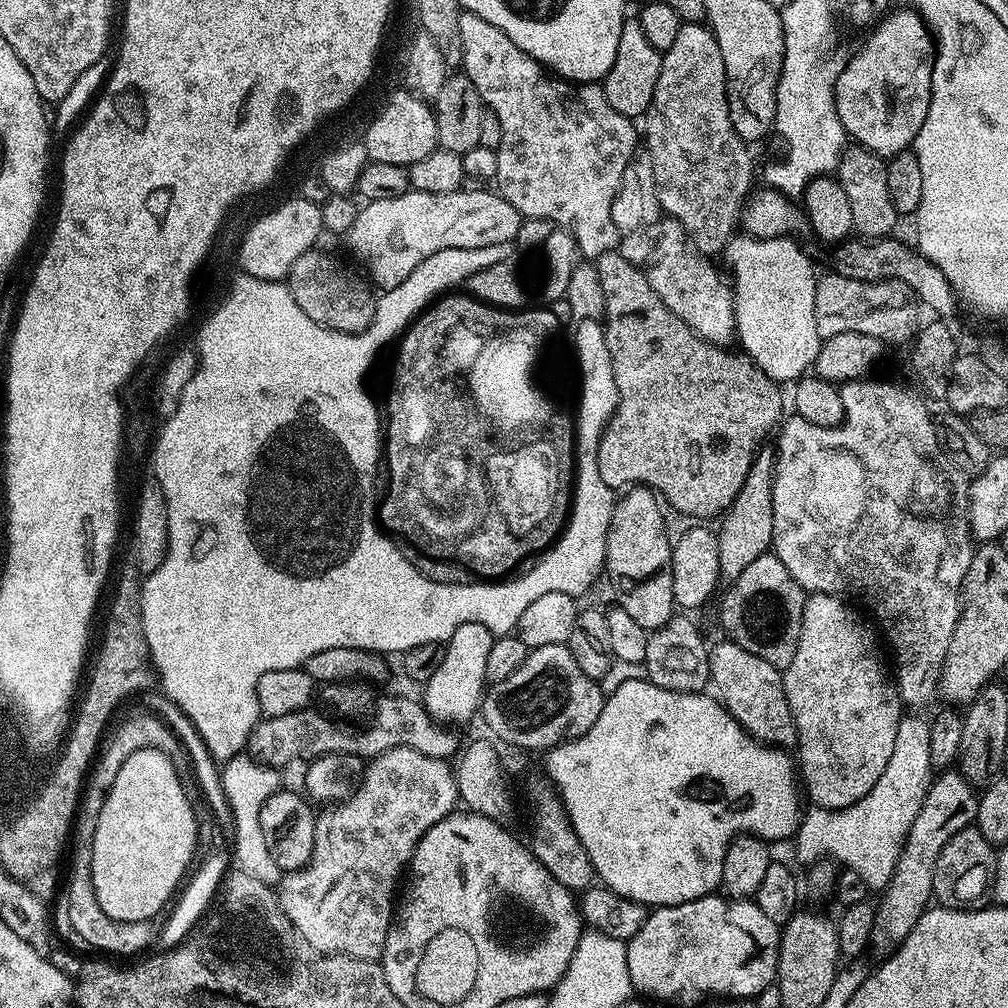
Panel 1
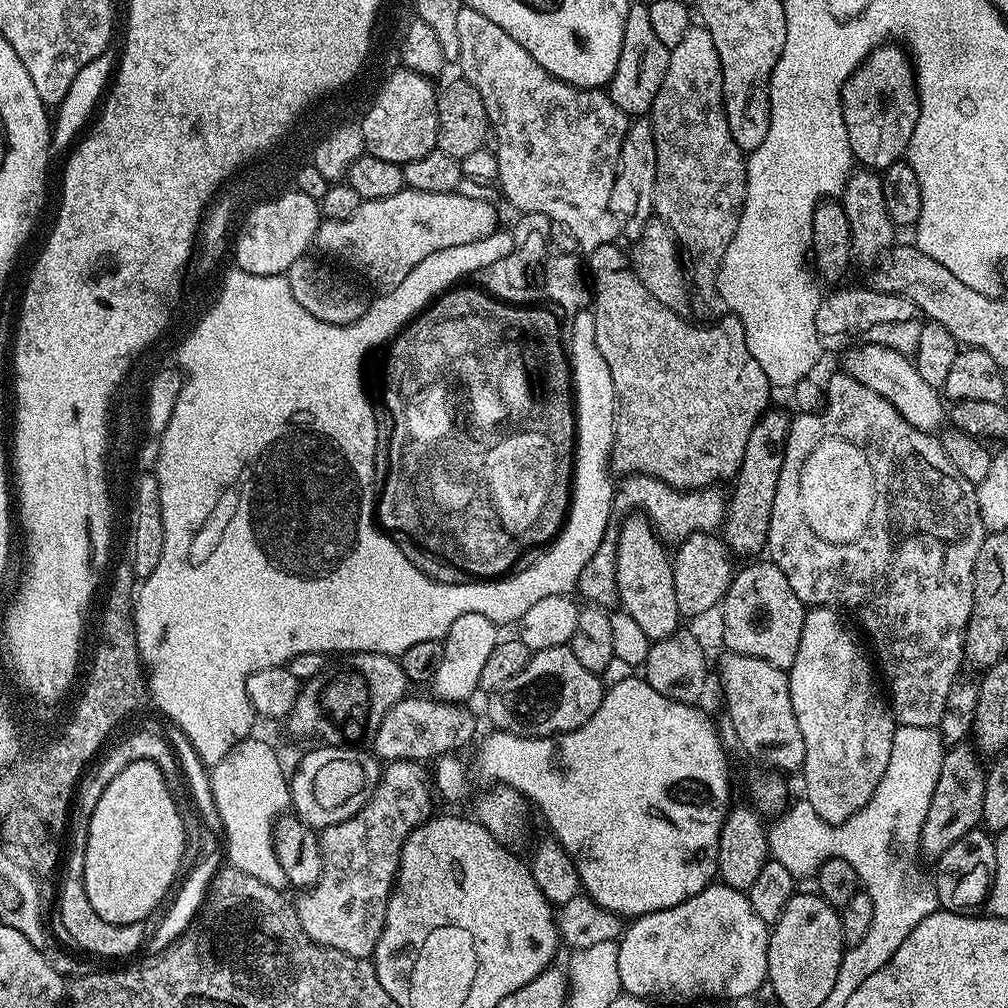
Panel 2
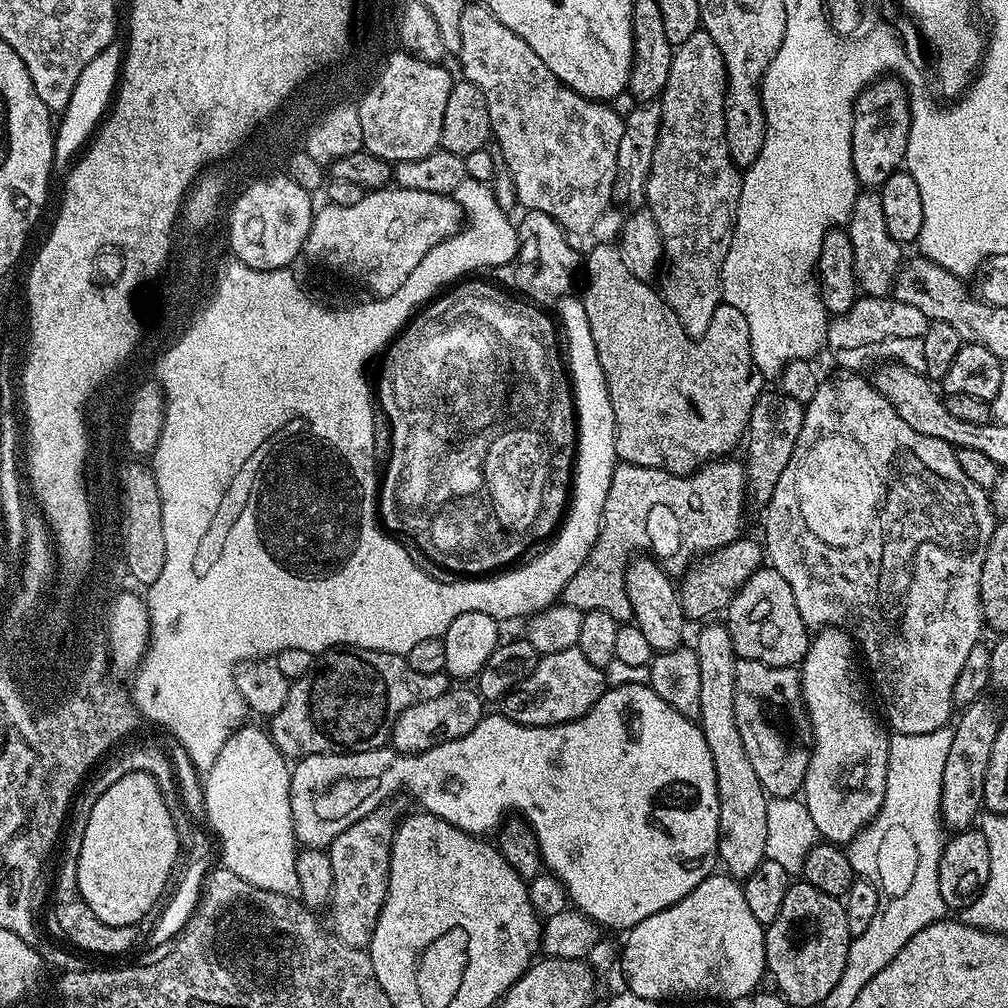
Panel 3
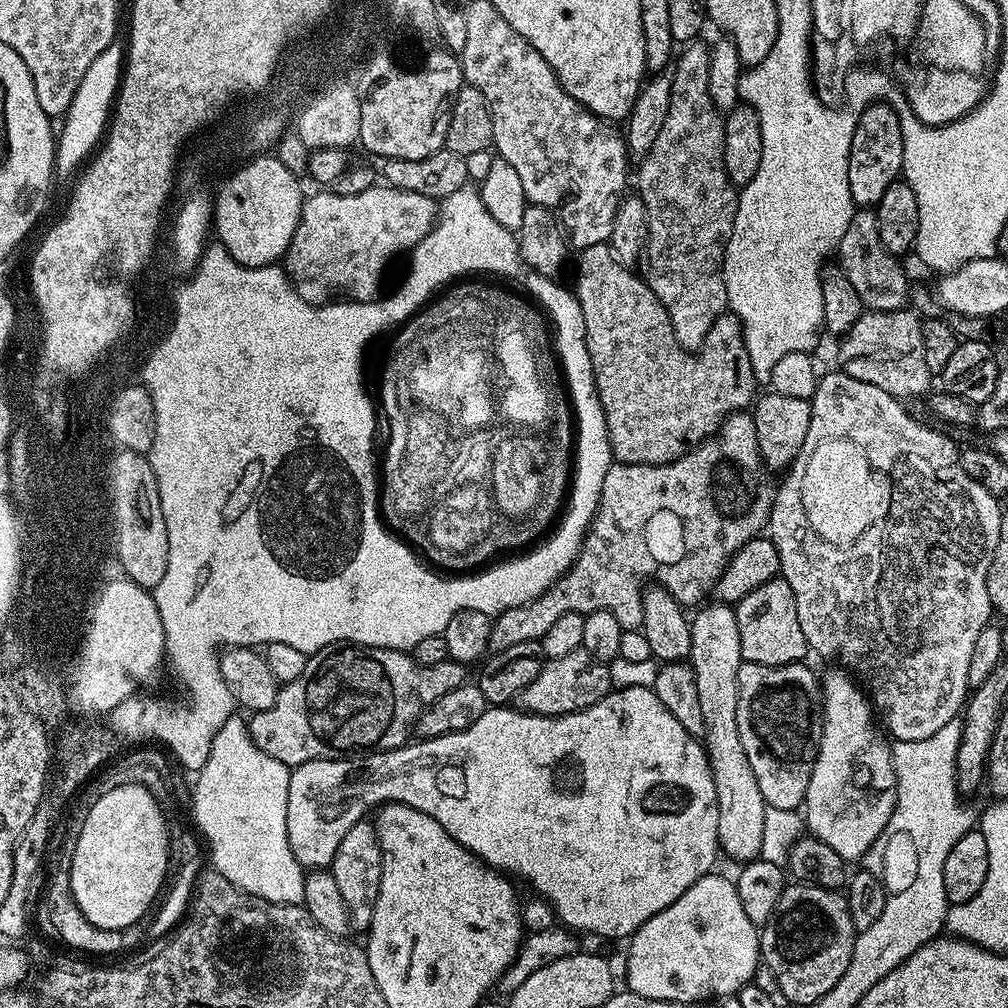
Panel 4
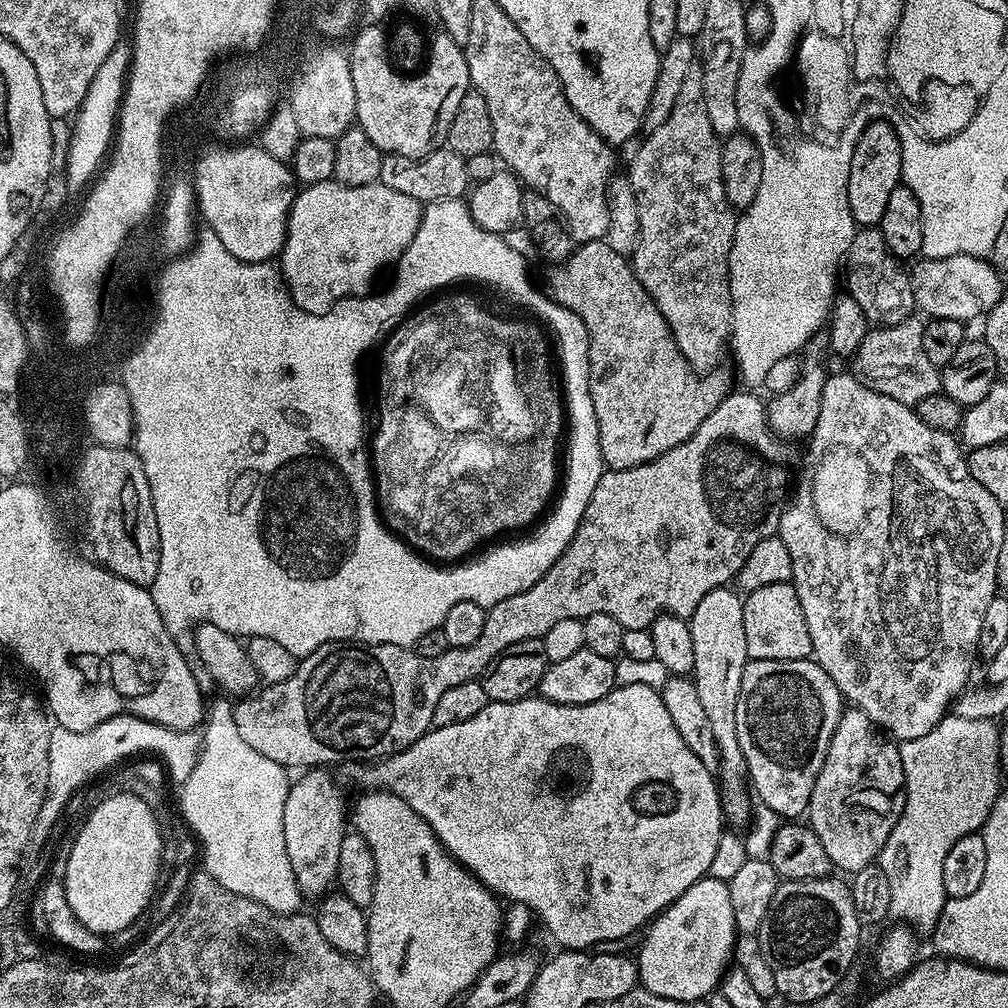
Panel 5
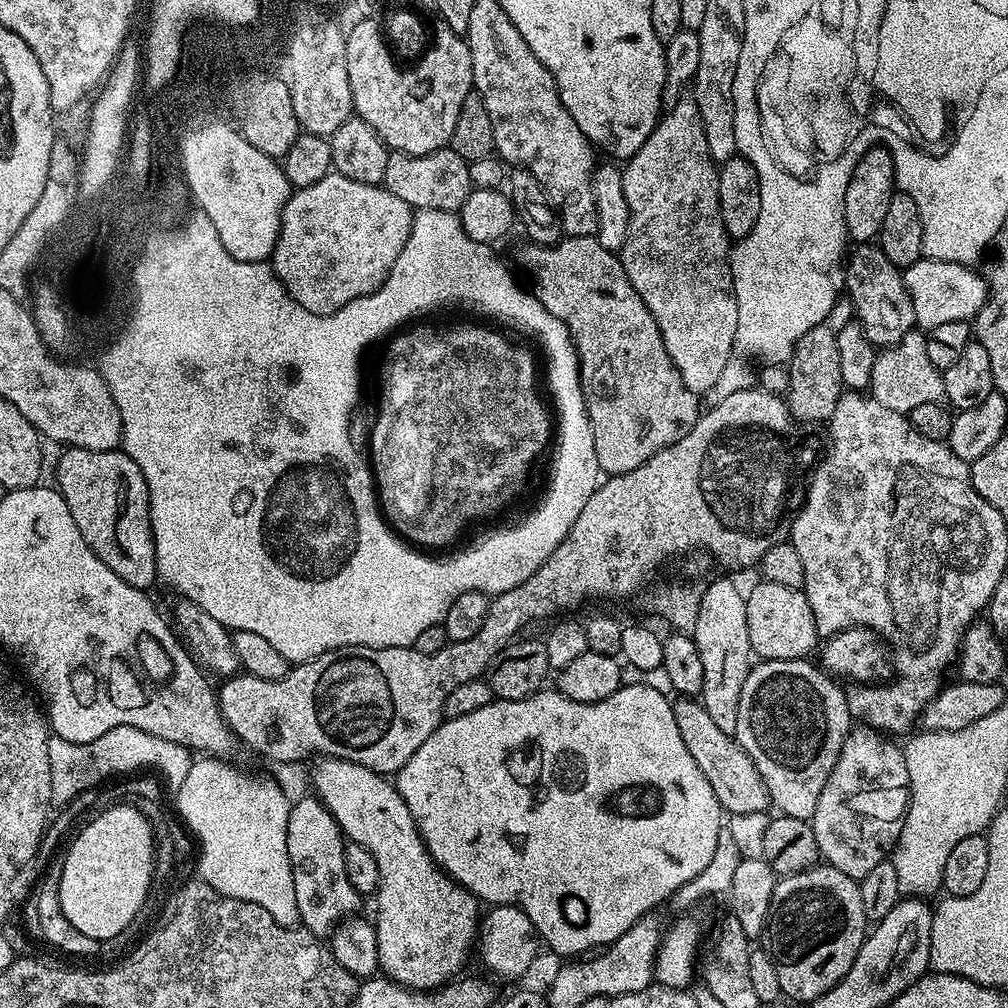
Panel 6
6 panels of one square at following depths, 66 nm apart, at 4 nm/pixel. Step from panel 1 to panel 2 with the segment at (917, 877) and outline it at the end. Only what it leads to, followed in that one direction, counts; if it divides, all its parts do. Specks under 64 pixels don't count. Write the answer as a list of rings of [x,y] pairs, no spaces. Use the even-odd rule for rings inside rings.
[[[966,742],[951,745],[943,756],[942,770],[927,810],[920,835],[920,849],[925,859],[937,860],[962,834],[975,831],[982,822],[982,799],[985,793],[984,768],[976,750]]]

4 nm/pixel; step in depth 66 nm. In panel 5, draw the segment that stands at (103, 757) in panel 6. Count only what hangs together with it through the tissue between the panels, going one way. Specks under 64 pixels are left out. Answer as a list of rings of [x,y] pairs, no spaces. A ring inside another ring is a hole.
[[[115,716],[94,730],[75,732],[65,728],[53,727],[50,734],[50,774],[46,782],[46,798],[42,802],[42,810],[48,816],[61,816],[64,807],[70,802],[75,792],[91,785],[99,772],[112,768],[123,762],[127,756],[135,752],[153,752],[162,761],[166,776],[176,786],[183,786],[186,778],[190,778],[190,770],[194,770],[196,758],[200,755],[201,737],[195,731],[175,732],[161,724],[149,720],[140,720],[136,716]]]

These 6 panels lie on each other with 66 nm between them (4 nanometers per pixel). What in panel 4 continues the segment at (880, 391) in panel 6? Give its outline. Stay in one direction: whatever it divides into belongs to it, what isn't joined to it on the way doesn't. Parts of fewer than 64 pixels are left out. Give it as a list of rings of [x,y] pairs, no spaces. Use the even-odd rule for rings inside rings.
[[[865,310],[839,344],[843,371],[891,396],[920,396],[929,391],[928,383],[934,380],[933,372],[926,366],[926,354],[922,354],[922,320],[915,311]]]

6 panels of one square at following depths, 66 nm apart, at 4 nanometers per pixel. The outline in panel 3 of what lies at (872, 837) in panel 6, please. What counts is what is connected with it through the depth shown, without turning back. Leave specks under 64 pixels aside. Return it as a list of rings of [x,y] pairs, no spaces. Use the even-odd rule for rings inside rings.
[[[821,628],[809,639],[808,653],[798,668],[804,707],[812,724],[812,757],[802,799],[821,837],[837,846],[851,844],[878,814],[888,769],[889,733],[868,709],[852,648],[854,652],[854,641],[843,628]]]

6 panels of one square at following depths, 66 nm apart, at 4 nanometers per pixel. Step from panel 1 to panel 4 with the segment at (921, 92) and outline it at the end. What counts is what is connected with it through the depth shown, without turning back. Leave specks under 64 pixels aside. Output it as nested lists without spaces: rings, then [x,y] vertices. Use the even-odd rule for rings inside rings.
[[[888,102],[870,105],[858,118],[860,133],[854,132],[850,142],[848,181],[853,205],[868,210],[880,203],[882,194],[897,183],[904,166],[904,135],[900,124],[901,113],[895,112]]]

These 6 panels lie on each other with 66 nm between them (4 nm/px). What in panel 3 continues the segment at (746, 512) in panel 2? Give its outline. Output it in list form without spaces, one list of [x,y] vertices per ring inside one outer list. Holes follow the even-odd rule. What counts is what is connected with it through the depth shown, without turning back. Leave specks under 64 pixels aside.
[[[765,390],[761,392],[758,402],[754,402],[746,433],[746,496],[751,503],[753,500],[754,503],[760,504],[759,506],[767,506],[770,502],[774,486],[778,486],[778,478],[782,478],[782,470],[786,470],[790,454],[794,454],[798,434],[802,434],[804,410],[805,405],[799,404],[779,390]]]

